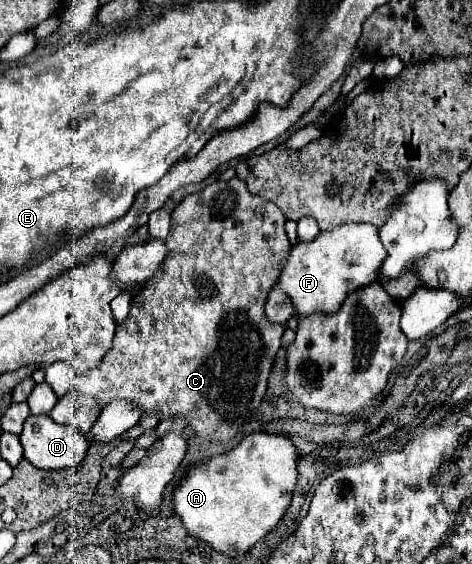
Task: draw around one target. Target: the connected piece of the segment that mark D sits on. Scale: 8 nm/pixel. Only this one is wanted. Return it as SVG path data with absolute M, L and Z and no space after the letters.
M39 414L39 416L29 416L25 422L25 428L19 436L23 450L25 450L25 458L35 464L37 468L45 468L45 470L63 470L63 468L75 468L83 462L87 450L89 450L89 440L75 432L71 426L67 424L57 424L49 414Z

